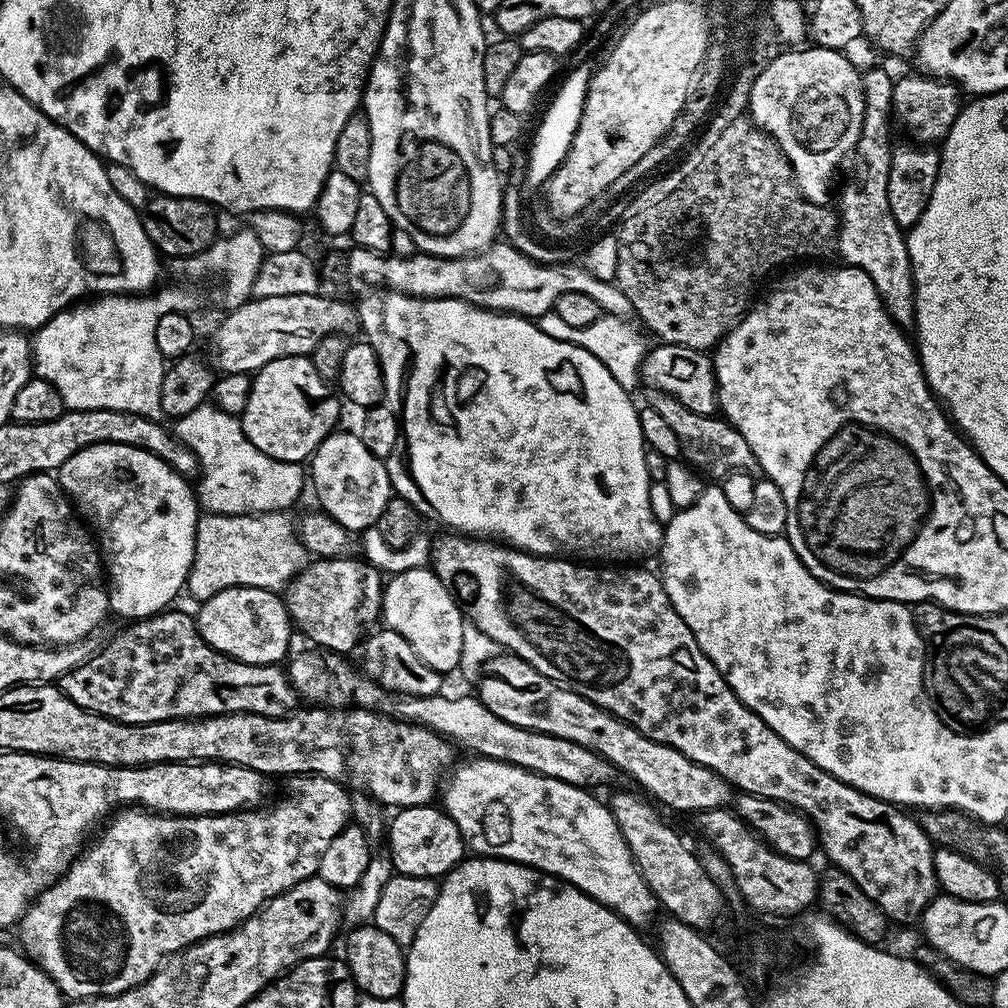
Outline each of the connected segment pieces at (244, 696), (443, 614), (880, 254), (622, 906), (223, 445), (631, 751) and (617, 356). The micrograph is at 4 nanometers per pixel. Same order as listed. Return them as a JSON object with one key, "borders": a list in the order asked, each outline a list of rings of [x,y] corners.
{"borders":[[[[172,611],[129,623],[129,628],[122,629],[86,663],[61,676],[60,691],[86,711],[123,724],[226,716],[233,712],[287,716],[297,711],[298,697],[283,667],[247,664],[214,650],[200,636],[191,615]]],[[[410,566],[385,583],[382,620],[387,627],[402,634],[414,646],[414,654],[435,672],[447,674],[459,669],[466,616],[452,589],[437,578],[431,567]]],[[[872,68],[863,73],[864,81],[864,125],[860,131],[860,141],[854,146],[854,161],[852,181],[844,188],[838,207],[838,231],[836,233],[836,248],[845,265],[862,270],[874,282],[885,310],[896,325],[905,330],[911,329],[916,322],[916,283],[912,277],[912,263],[908,253],[908,241],[905,229],[894,222],[894,214],[890,214],[890,198],[886,198],[886,186],[890,182],[890,158],[894,147],[893,141],[888,141],[888,118],[893,117],[892,85],[893,77],[888,77],[884,68]]],[[[472,758],[469,764],[458,764],[451,769],[452,777],[450,772],[443,785],[442,807],[458,826],[465,845],[475,855],[496,856],[500,860],[525,864],[539,872],[565,880],[602,906],[617,912],[627,924],[637,930],[644,930],[652,919],[657,919],[658,905],[654,894],[650,886],[646,886],[622,838],[618,822],[614,822],[612,809],[605,801],[603,804],[598,797],[591,796],[593,793],[589,789],[567,784],[558,778],[540,776],[537,772],[504,764],[501,760]]],[[[206,402],[198,410],[190,410],[190,414],[179,417],[175,424],[176,437],[186,446],[190,446],[190,450],[196,456],[196,461],[200,463],[198,504],[205,513],[254,515],[261,512],[288,510],[291,509],[291,504],[299,498],[300,491],[306,488],[306,468],[304,464],[282,462],[262,454],[262,450],[258,450],[258,446],[254,446],[254,442],[250,442],[250,438],[246,438],[239,419],[218,410],[215,404],[211,402]]],[[[493,656],[484,665],[480,678],[478,698],[494,714],[498,714],[498,718],[535,732],[554,734],[594,750],[610,761],[617,773],[624,775],[625,772],[634,783],[641,784],[645,788],[643,791],[657,805],[665,804],[676,812],[699,814],[723,808],[733,799],[733,789],[721,776],[714,774],[714,770],[706,770],[706,766],[698,766],[698,762],[686,758],[686,754],[646,738],[646,734],[625,720],[619,720],[594,702],[556,684],[518,656]]],[[[553,310],[540,316],[537,324],[544,333],[549,334],[556,341],[568,341],[582,346],[584,350],[589,350],[590,354],[594,354],[606,366],[610,374],[614,376],[614,380],[629,394],[635,391],[637,384],[639,386],[640,367],[647,355],[648,342],[645,342],[642,336],[643,331],[633,321],[618,315],[603,313],[590,326],[574,327],[567,325]]]]}

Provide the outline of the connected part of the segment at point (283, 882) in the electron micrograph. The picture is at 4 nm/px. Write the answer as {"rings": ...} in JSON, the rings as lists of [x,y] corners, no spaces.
{"rings":[[[293,776],[287,781],[289,796],[281,798],[277,804],[269,803],[268,812],[264,810],[241,810],[223,812],[217,816],[170,816],[159,812],[149,812],[132,806],[127,810],[115,813],[103,825],[104,833],[93,839],[72,861],[67,872],[56,883],[51,884],[43,894],[32,901],[32,905],[21,918],[18,931],[23,951],[32,963],[37,964],[54,983],[63,990],[68,998],[95,998],[97,996],[117,996],[142,982],[146,982],[159,970],[161,964],[175,952],[181,952],[207,936],[216,936],[220,932],[228,932],[246,922],[259,912],[268,901],[288,892],[294,885],[317,875],[320,871],[320,859],[326,854],[326,846],[338,838],[342,829],[349,827],[352,820],[351,798],[349,789],[343,788],[340,780],[331,780],[325,776]]]}

